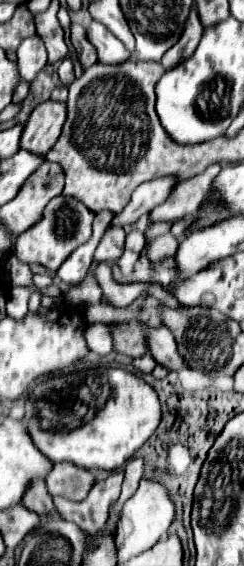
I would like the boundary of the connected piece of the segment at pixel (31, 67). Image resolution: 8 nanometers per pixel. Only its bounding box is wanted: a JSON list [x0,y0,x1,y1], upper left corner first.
[16,35,48,81]

